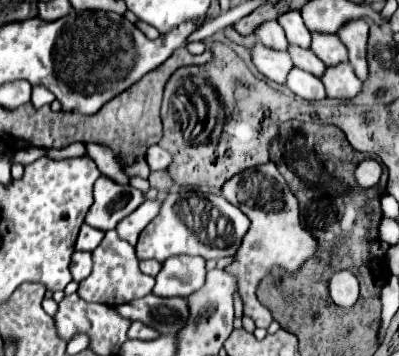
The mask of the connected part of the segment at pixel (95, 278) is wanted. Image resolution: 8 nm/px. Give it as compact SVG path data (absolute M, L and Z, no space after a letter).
M106 231L106 237L102 239L102 243L92 251L94 255L94 267L90 277L86 277L80 287L78 287L78 295L88 301L88 303L104 303L110 307L146 297L148 293L152 293L154 287L154 277L144 275L138 269L138 257L134 253L134 247L124 241L116 231Z

